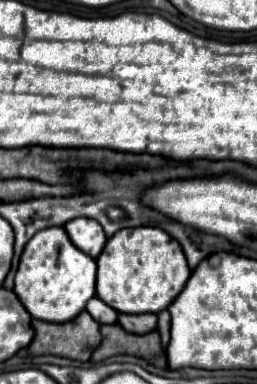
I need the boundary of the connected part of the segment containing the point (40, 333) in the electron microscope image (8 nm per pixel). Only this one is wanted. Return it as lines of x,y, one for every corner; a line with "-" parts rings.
81,312
81,330
79,330
79,320
67,324
49,324
33,320
33,328
35,328
35,338
29,344
29,352
33,356
55,354
87,362
93,350
101,344
99,324
91,318
89,312

